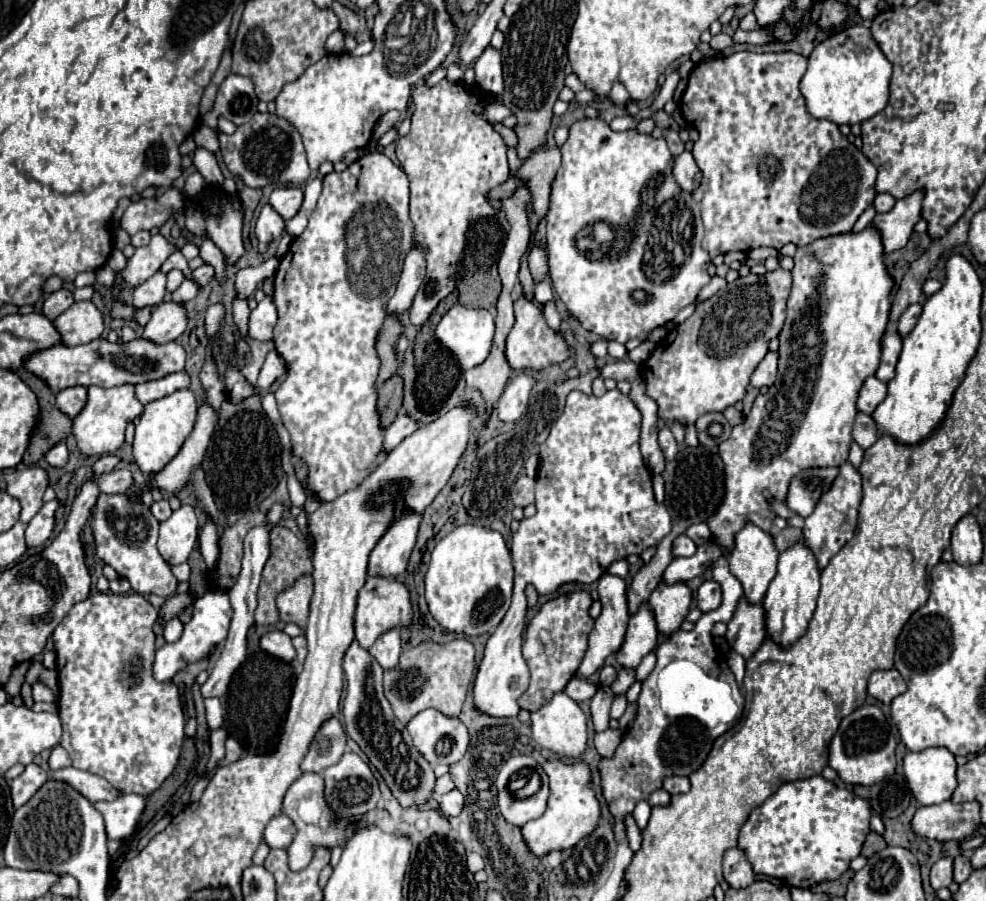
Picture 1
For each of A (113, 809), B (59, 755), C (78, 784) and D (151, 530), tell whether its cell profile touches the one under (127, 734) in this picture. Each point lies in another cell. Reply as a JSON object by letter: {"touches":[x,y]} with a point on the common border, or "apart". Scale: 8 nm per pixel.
{"A":{"touches":[133,792]},"B":{"touches":[66,752]},"C":{"touches":[98,776]},"D":{"touches":[140,594]}}

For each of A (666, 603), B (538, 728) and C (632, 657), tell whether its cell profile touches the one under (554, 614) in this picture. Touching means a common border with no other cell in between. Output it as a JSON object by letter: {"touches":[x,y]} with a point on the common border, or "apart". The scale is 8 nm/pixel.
{"A":"apart","B":{"touches":[546,701]},"C":"apart"}

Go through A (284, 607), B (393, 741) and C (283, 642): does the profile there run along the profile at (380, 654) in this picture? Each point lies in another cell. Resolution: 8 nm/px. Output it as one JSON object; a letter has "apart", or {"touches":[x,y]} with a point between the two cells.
{"A":"apart","B":{"touches":[375,659]},"C":"apart"}

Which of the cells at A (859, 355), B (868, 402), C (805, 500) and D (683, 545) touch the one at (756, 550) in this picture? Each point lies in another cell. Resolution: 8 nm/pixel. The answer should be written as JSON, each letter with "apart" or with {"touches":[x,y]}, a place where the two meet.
{"A":{"touches":[742,527]},"B":"apart","C":"apart","D":"apart"}

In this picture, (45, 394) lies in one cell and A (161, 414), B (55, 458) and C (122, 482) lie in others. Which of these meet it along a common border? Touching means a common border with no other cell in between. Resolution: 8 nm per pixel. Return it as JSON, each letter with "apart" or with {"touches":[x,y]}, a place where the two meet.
{"A":"apart","B":{"touches":[52,446]},"C":"apart"}

